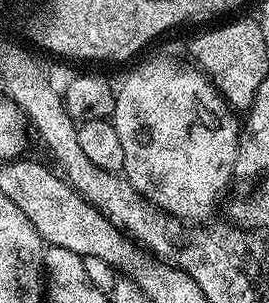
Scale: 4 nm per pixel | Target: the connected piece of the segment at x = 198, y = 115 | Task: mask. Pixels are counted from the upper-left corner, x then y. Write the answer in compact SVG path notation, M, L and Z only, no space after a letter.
M159 57L156 61L137 66L124 79L123 86L118 86L115 112L109 120L125 150L122 176L129 184L145 200L172 217L184 223L207 223L215 213L219 193L225 192L227 184L235 177L234 161L237 159L241 123L235 119L236 114L223 100L210 77L202 69L188 65L178 65Z

